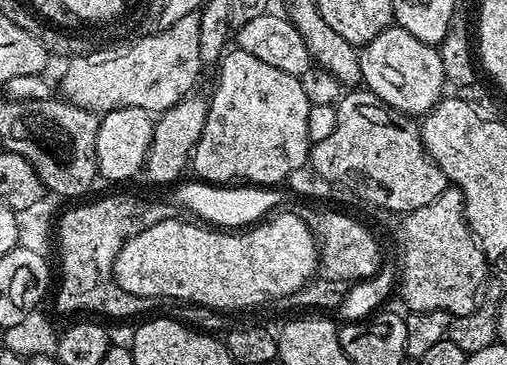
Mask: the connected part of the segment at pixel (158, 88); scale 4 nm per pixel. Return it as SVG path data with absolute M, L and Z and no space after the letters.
M190 18L175 22L169 28L157 30L154 36L146 40L137 40L134 44L121 44L118 48L90 50L83 56L74 56L68 61L65 73L59 80L59 92L69 103L86 108L88 112L104 114L120 108L142 108L154 114L160 114L173 108L180 100L194 91L197 75L203 71L199 54L199 19Z

